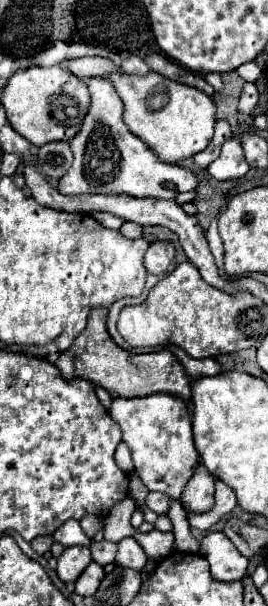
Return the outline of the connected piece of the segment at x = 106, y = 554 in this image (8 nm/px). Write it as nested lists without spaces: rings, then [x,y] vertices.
[[[91,542],[91,556],[97,564],[111,564],[115,562],[115,554],[117,554],[117,544],[115,542]]]

